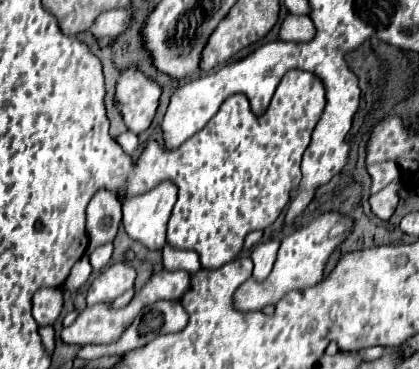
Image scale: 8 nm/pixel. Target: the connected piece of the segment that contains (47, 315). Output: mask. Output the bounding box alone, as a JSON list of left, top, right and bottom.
[33,288,63,326]

